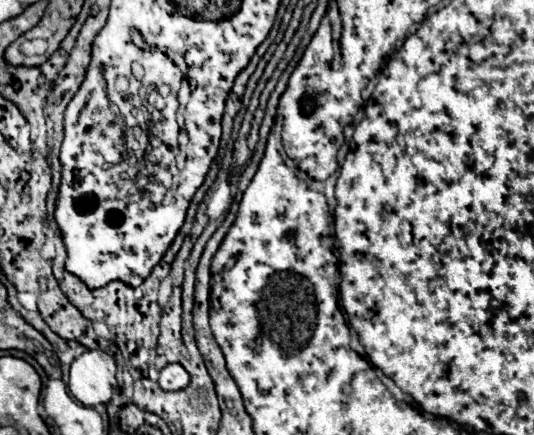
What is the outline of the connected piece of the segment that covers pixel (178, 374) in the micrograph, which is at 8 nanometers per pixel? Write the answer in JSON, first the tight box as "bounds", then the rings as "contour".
{"bounds":[158,364,190,390],"contour":[[[168,364],[166,368],[160,370],[158,384],[162,390],[182,390],[188,386],[188,382],[190,382],[190,376],[180,364]]]}

